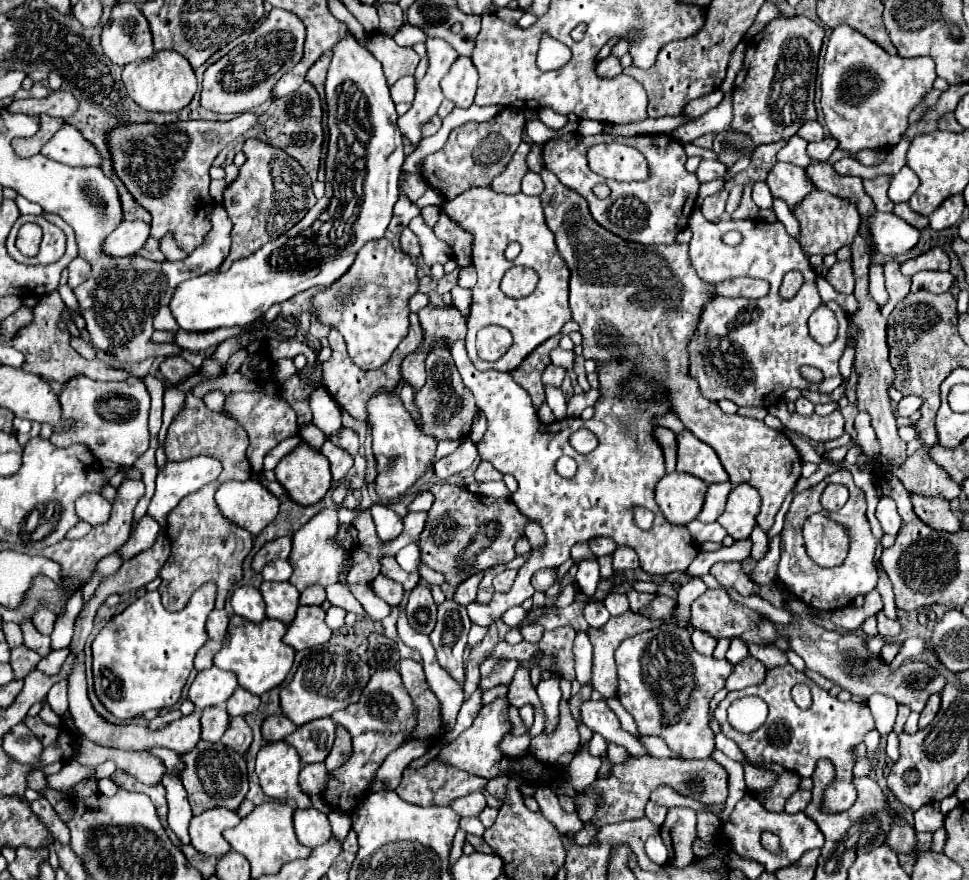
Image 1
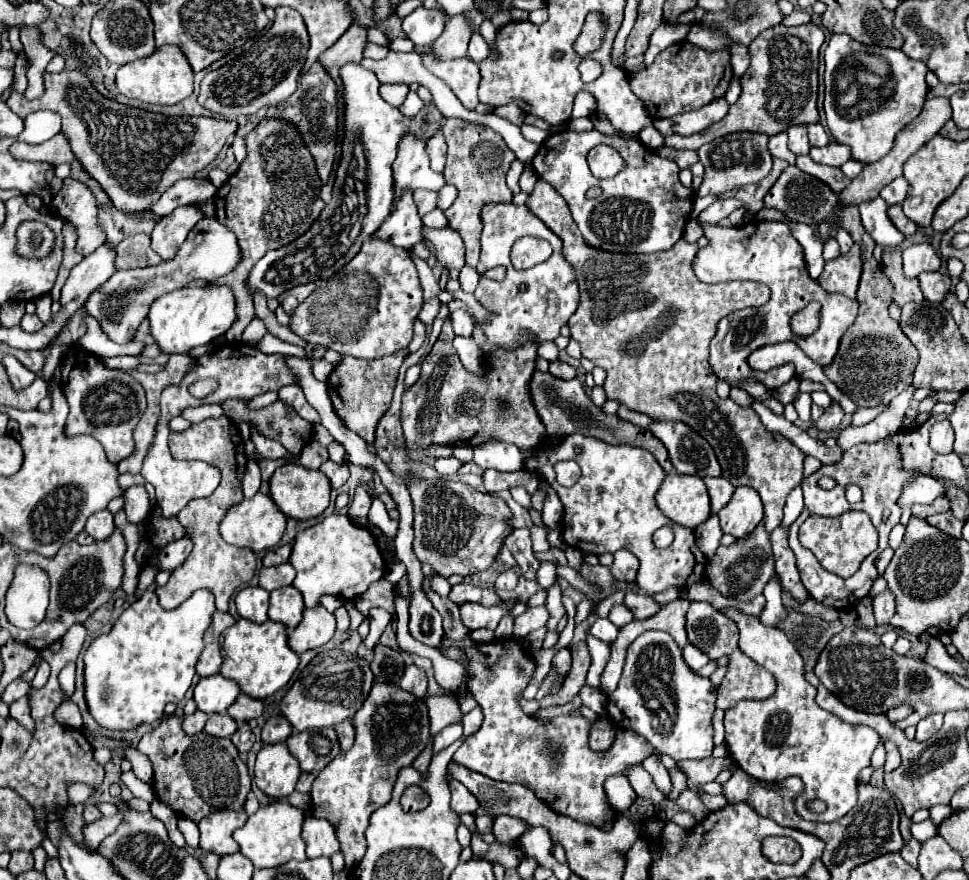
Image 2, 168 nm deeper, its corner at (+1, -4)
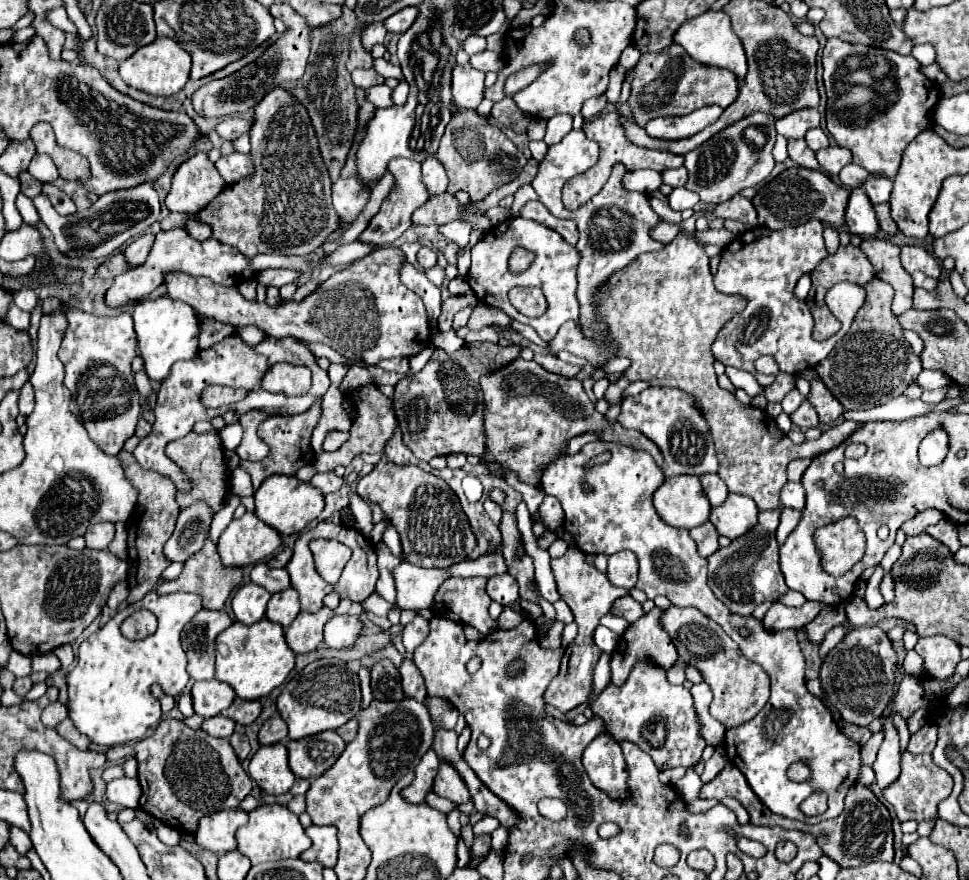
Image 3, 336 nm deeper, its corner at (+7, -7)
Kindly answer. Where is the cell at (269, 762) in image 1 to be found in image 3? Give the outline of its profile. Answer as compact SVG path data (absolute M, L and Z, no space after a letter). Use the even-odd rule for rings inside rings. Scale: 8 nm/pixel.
M279 742L271 746L261 746L249 762L249 776L267 794L279 796L289 792L295 776L287 764L285 744Z

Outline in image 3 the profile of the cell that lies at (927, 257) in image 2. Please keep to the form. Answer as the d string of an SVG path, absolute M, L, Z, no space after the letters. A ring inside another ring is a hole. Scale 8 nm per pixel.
M903 246L901 248L901 264L909 274L913 274L917 270L925 272L931 278L939 278L939 274L941 274L941 262L937 258L933 258L921 246Z

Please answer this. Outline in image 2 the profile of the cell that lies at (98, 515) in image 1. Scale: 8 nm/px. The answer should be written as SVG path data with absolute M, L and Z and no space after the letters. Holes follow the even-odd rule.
M103 509L103 511L99 511L99 513L93 513L93 515L87 519L85 531L87 531L93 539L97 539L97 541L109 537L109 535L115 531L113 515L111 515L107 509Z

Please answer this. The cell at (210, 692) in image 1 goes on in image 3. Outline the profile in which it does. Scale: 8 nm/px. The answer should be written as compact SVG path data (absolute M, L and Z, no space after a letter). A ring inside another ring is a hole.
M211 680L211 682L195 682L191 688L191 696L193 696L195 714L211 718L231 706L235 692L225 682Z

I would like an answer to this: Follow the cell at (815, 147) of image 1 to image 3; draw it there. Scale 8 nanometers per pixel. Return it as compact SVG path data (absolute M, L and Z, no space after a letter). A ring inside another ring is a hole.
M829 146L829 148L823 148L819 150L817 154L817 162L821 166L823 172L831 174L831 176L837 176L839 170L851 162L851 150L847 148L841 148L841 146Z

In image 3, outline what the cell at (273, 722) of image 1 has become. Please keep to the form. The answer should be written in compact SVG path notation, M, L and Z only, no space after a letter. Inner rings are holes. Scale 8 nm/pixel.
M281 716L269 718L259 730L259 744L277 744L288 736L288 728Z

